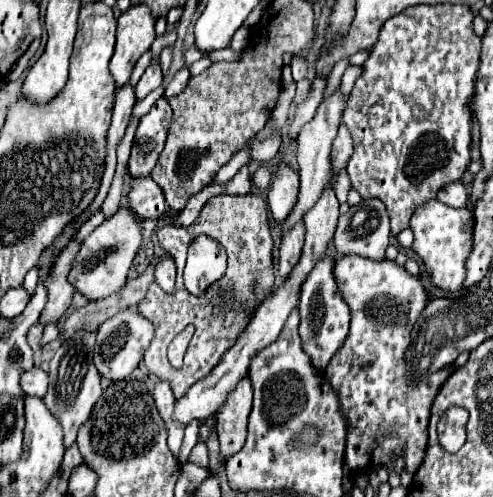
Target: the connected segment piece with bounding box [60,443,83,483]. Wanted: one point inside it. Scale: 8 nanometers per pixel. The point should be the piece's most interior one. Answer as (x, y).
(72, 458)

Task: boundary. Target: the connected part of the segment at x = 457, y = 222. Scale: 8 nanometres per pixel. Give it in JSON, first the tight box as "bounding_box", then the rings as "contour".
{"bounding_box":[410,199,472,293],"contour":[[[432,199],[426,205],[420,205],[412,215],[410,229],[414,233],[414,243],[410,249],[426,265],[432,285],[450,293],[458,293],[462,289],[462,283],[466,277],[466,259],[470,257],[470,251],[472,251],[470,225],[472,225],[470,209],[452,209],[448,205],[442,205],[438,199]]]}

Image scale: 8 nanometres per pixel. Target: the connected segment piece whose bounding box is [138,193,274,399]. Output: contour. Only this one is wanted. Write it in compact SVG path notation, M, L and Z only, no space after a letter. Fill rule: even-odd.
M254 193L218 195L204 205L204 209L200 211L200 217L192 225L188 227L166 225L158 229L158 241L176 261L176 289L174 293L164 293L160 285L152 281L148 295L138 305L138 313L148 321L152 321L154 325L154 339L148 351L144 353L144 365L160 381L168 381L172 385L174 397L180 399L196 381L200 381L212 371L212 367L220 361L220 357L236 343L236 339L244 331L246 327L244 309L250 305L250 301L254 301L252 285L258 283L258 285L264 285L264 291L270 291L274 283L274 259L272 259L272 235L268 225L268 209L264 199ZM200 233L214 237L226 247L228 271L222 281L214 283L204 295L196 297L196 295L188 295L182 281L182 269L186 261L186 249L192 237L198 237ZM190 323L196 325L194 339L188 345L184 367L174 369L166 359L166 349L170 341L180 331L184 331Z

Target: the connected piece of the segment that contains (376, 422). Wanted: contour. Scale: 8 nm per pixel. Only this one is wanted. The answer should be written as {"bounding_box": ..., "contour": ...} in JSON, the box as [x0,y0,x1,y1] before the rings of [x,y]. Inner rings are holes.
{"bounding_box":[324,255,454,475],"contour":[[[358,255],[336,259],[334,277],[350,307],[350,333],[330,359],[324,377],[338,395],[348,421],[346,463],[352,471],[376,469],[390,465],[390,455],[396,451],[404,459],[410,475],[414,475],[426,453],[432,401],[454,371],[454,367],[444,367],[420,385],[406,379],[404,351],[410,345],[410,331],[428,303],[422,281],[394,261],[372,261]],[[362,453],[368,455],[368,465],[360,465]]]}

